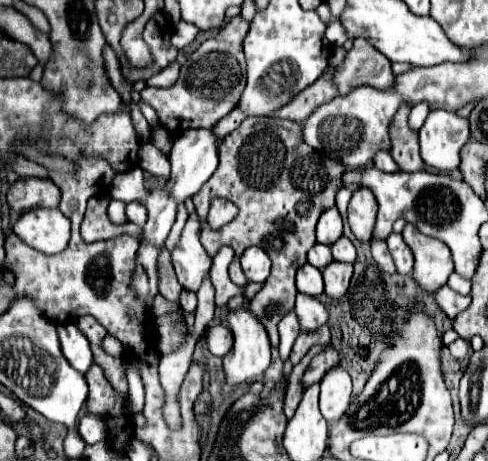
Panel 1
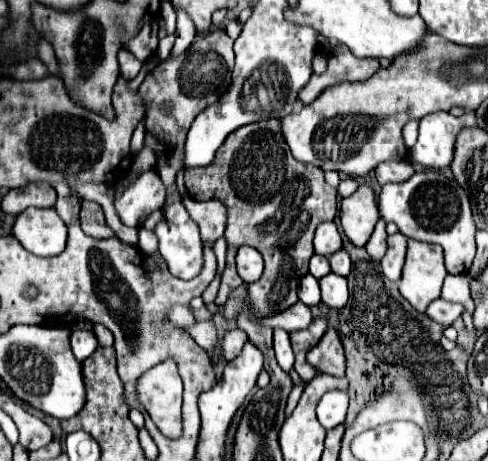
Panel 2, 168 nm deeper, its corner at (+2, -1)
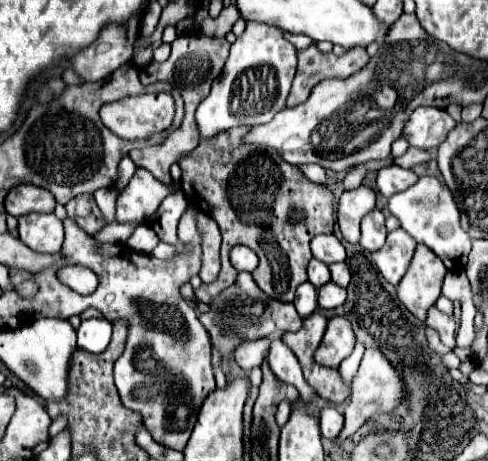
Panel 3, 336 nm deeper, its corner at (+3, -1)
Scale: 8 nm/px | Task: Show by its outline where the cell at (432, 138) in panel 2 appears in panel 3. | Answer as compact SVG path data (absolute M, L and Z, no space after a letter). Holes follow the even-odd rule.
M417 107L411 115L411 119L407 121L403 135L407 137L409 145L425 149L425 151L433 151L445 141L447 133L455 125L457 123L445 109Z

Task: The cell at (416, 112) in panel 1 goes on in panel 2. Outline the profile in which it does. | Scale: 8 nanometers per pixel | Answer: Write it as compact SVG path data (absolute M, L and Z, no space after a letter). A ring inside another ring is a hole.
M410 121L406 127L404 127L404 145L408 149L414 147L416 143L416 137L418 137L418 121Z

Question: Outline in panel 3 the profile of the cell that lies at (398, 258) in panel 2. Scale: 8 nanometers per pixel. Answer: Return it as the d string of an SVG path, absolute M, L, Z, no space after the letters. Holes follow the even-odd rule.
M397 229L391 231L387 235L387 243L377 253L373 253L377 269L391 285L397 285L405 275L407 265L415 253L415 247L417 241L413 241L413 237L409 237L403 229Z

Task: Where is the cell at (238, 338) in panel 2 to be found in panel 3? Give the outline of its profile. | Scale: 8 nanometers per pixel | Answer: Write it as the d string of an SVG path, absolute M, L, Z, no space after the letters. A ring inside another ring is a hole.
M257 339L257 341L243 341L237 349L235 349L235 361L239 363L241 369L251 371L253 367L261 365L263 357L269 351L269 339Z

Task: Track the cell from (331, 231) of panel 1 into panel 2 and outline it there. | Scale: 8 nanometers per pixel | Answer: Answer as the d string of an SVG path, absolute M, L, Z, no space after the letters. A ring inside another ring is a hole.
M322 223L314 235L314 251L322 257L330 257L342 249L342 239L334 223Z

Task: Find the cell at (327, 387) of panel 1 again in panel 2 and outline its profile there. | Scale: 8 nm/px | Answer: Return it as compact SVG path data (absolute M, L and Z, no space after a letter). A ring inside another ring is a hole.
M328 391L320 403L318 403L318 421L322 423L322 427L328 431L328 429L334 429L336 425L344 423L346 419L346 409L348 409L348 393L346 391Z

